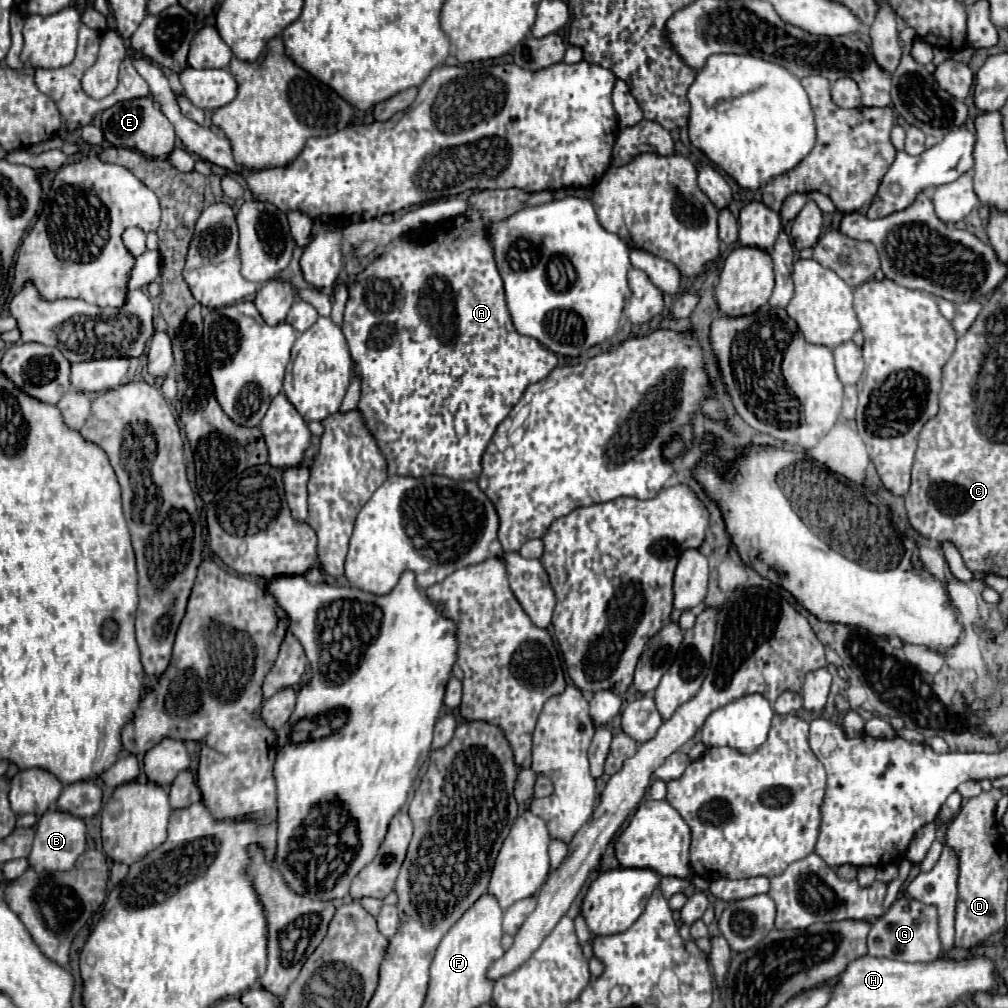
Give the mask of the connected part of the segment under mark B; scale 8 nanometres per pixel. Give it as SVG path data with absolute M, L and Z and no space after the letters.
M50 808L40 816L36 824L36 836L34 836L34 844L32 844L28 862L34 870L72 870L76 858L84 852L84 846L86 846L84 820L68 812Z

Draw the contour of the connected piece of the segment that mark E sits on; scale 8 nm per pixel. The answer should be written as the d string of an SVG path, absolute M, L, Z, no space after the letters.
M134 98L126 102L118 102L112 108L102 112L102 132L104 138L112 146L136 148L138 152L150 158L166 158L174 150L174 126L164 118L160 108L152 102L152 98Z

